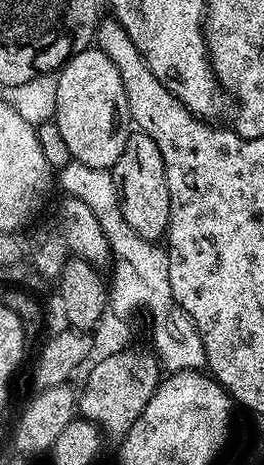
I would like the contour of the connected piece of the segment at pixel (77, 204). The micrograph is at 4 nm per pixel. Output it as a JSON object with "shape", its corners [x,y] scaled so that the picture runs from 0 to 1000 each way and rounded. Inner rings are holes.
{"shape":[[[246,419],[231,428],[201,469],[174,480],[170,495],[144,505],[140,520],[125,527],[117,568],[182,600],[227,598],[231,578],[269,557],[379,566],[375,561],[409,563],[420,553],[405,505],[390,501],[345,447],[284,424]]]}

